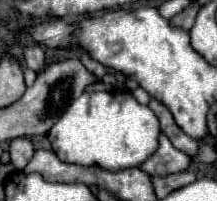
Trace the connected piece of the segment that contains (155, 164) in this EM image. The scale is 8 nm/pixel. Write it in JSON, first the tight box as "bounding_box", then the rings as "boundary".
{"bounding_box":[139,134,191,176],"boundary":[[[159,134],[159,148],[139,168],[149,176],[167,176],[167,174],[185,170],[189,164],[191,164],[191,158],[181,150],[177,150],[165,134]]]}

